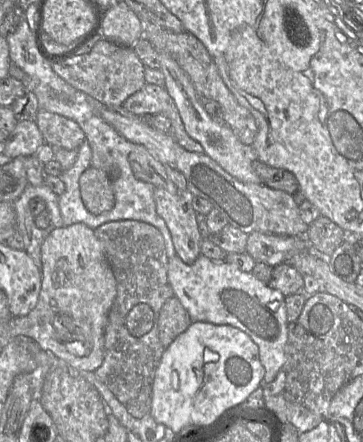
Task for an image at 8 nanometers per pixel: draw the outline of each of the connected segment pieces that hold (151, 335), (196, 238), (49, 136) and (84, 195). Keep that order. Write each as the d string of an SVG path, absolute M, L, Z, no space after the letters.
M136 220L107 222L94 230L116 279L116 297L108 315L104 333L104 360L95 376L115 395L135 418L150 412L152 384L165 347L158 335L159 314L164 303L174 296L168 282L168 256L160 231L151 224Z
M155 187L154 200L158 215L165 221L177 256L186 264L193 264L201 255L202 237L188 191L172 194Z
M39 110L36 124L45 143L54 149L77 150L86 141L86 136L80 126L64 116Z
M90 166L81 174L79 187L82 202L92 214L101 215L114 207L112 180L105 171Z

